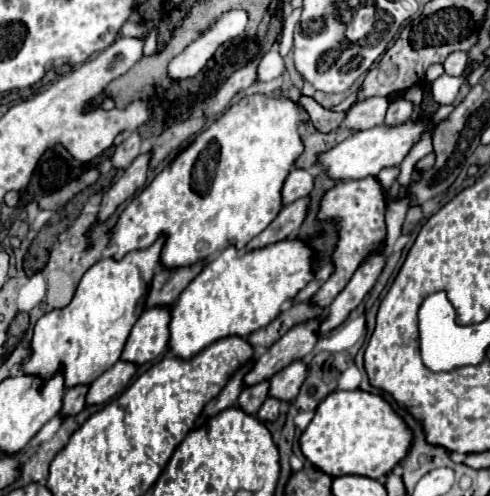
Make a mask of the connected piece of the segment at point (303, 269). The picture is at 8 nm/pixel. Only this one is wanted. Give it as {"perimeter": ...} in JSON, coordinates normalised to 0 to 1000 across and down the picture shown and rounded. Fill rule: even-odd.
{"perimeter":[[[584,482],[494,514],[482,510],[473,494],[453,502],[441,518],[433,518],[433,526],[420,530],[420,538],[392,563],[392,571],[359,603],[347,627],[347,655],[343,655],[347,708],[367,724],[392,724],[400,712],[408,712],[416,700],[424,700],[445,683],[457,683],[469,675],[502,679],[543,659],[555,643],[567,639],[576,611],[600,603],[604,591],[637,563],[637,510],[641,506],[620,486],[608,486],[608,482]]]}

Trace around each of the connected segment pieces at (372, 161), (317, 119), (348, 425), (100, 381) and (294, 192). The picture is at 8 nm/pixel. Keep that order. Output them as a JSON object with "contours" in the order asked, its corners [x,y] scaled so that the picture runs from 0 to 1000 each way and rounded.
{"contours":[[[[829,244],[824,252],[812,252],[812,256],[771,252],[767,260],[718,268],[710,280],[702,280],[686,296],[653,308],[645,321],[645,333],[657,337],[665,353],[682,365],[722,365],[722,361],[743,361],[751,353],[771,353],[771,345],[784,337],[816,333],[873,252],[878,244]]],[[[616,192],[612,196],[612,212],[624,220],[624,228],[633,232],[637,248],[657,268],[669,268],[669,264],[686,260],[698,248],[698,240],[702,240],[702,232],[682,232],[682,224],[665,224],[661,216],[653,216],[637,196],[620,196]]],[[[682,788],[645,825],[641,845],[612,881],[612,909],[673,962],[739,958],[776,966],[812,938],[841,893],[837,865],[776,800],[747,788]]],[[[241,728],[229,744],[212,748],[184,780],[180,780],[180,792],[176,792],[176,817],[208,817],[224,804],[233,804],[237,796],[245,796],[265,764],[273,760],[278,752],[278,736],[269,732],[257,732],[257,728]]],[[[596,341],[576,377],[576,413],[592,413],[604,401],[624,397],[641,377],[641,353],[620,341]]]]}

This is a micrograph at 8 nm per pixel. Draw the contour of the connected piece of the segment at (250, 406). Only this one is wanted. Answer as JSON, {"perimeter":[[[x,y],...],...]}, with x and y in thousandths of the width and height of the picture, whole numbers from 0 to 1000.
{"perimeter":[[[535,768],[527,776],[502,780],[490,800],[486,800],[486,821],[506,833],[506,837],[522,837],[522,829],[531,825],[531,817],[539,813],[539,804],[547,800],[547,768]]]}

